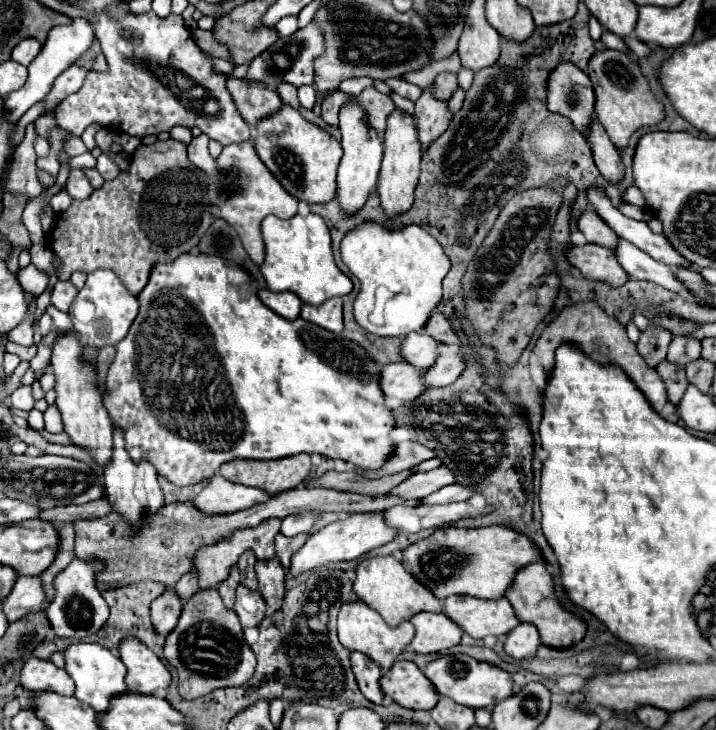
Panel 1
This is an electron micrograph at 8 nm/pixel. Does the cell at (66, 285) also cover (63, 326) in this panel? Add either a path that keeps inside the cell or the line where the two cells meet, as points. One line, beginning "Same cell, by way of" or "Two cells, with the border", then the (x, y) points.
Two cells, with the border (52, 304), (54, 304), (54, 306), (56, 306), (58, 310), (61, 310), (65, 313), (69, 313)

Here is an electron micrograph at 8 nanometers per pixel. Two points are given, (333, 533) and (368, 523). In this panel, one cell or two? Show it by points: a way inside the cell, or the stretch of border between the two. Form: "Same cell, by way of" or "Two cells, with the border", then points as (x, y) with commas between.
Same cell, by way of (355, 540)

